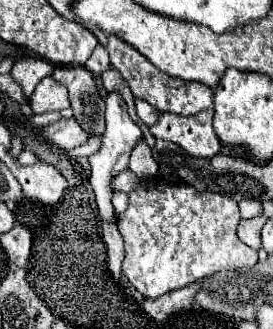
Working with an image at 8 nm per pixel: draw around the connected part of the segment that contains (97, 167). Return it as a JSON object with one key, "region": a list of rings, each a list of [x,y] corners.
{"region":[[[110,92],[106,96],[106,134],[102,138],[102,146],[96,154],[88,156],[88,162],[90,162],[90,168],[92,168],[92,176],[90,176],[90,184],[94,188],[94,194],[96,194],[96,202],[98,202],[98,208],[100,208],[100,216],[102,220],[114,220],[114,208],[112,208],[112,190],[110,190],[110,180],[114,174],[118,174],[120,170],[126,170],[126,162],[128,162],[128,156],[134,148],[134,144],[142,138],[142,132],[140,128],[130,120],[128,116],[128,110],[126,110],[126,102],[122,100],[122,96],[118,92]]]}

